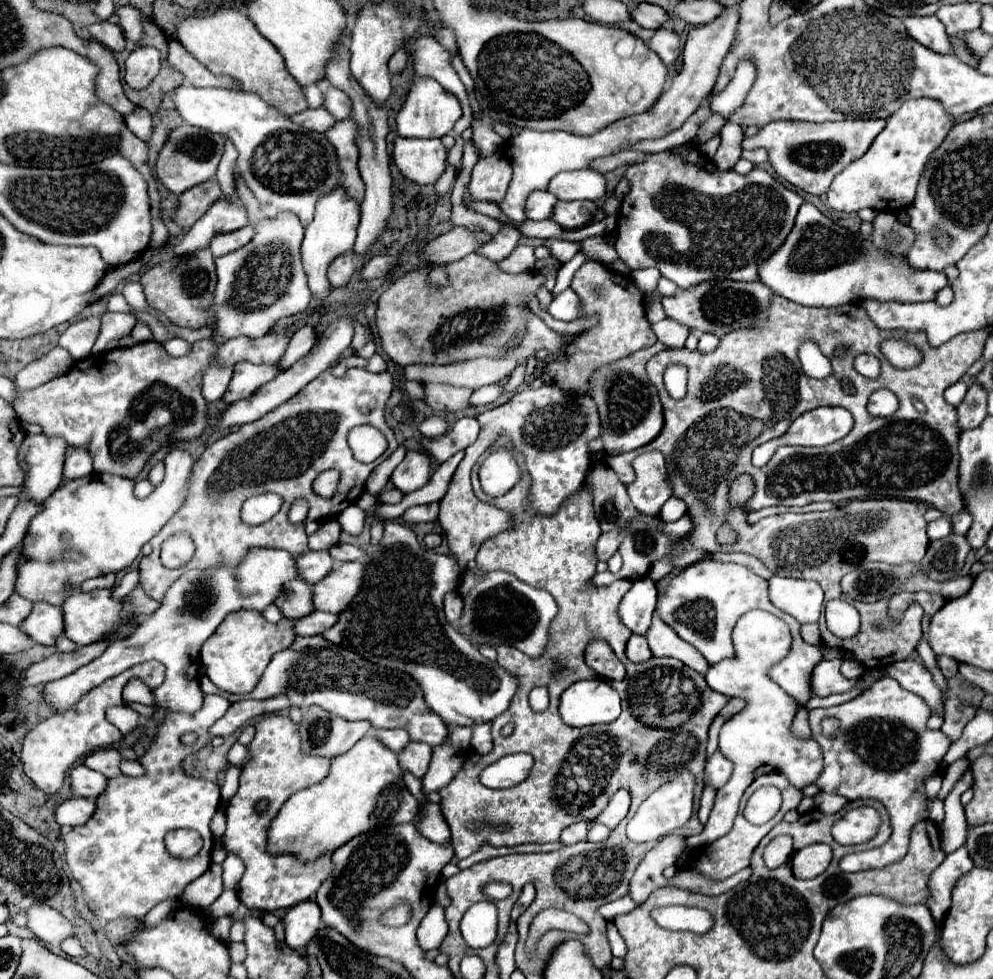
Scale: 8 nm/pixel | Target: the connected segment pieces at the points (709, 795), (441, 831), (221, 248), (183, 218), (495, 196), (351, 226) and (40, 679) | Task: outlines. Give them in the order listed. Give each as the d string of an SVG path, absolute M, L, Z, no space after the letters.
M704 789L704 795L702 795L702 801L700 801L700 811L698 811L698 819L700 819L702 825L708 821L708 815L710 815L712 805L714 805L714 795L716 795L714 789Z
M428 803L428 817L424 817L424 821L416 823L416 827L424 837L438 844L444 844L450 840L450 829L442 815L440 805L436 805L436 803Z
M246 225L246 227L238 229L236 233L226 233L226 235L214 237L210 249L212 249L214 257L222 257L222 255L232 253L232 251L244 247L246 243L250 243L252 237L254 237L254 229L252 229L252 225Z
M206 181L200 183L180 195L180 207L176 211L174 223L178 223L184 229L190 229L206 211L210 205L222 199L222 189L218 181Z
M500 155L480 157L472 169L470 193L476 201L492 201L498 203L506 193L508 181L512 177L510 163Z
M340 185L332 193L320 197L320 201L316 205L316 217L314 217L312 225L306 227L306 235L304 235L302 249L300 249L302 267L306 271L308 287L310 287L310 293L314 299L326 299L330 295L332 285L328 281L328 267L338 255L344 255L346 251L350 251L354 247L358 221L360 221L358 203L352 197L348 197Z
M100 641L100 645L86 645L72 653L54 653L48 659L30 665L24 671L24 677L18 683L18 687L40 685L40 683L48 683L48 681L66 677L72 671L76 671L78 667L90 663L98 653L104 653L106 647L108 647L108 641Z

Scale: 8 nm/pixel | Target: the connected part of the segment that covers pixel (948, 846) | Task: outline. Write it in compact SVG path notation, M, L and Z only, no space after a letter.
M968 767L964 771L964 775L958 779L956 787L944 799L946 819L940 825L940 833L942 833L942 849L946 854L956 851L958 847L962 847L966 843L968 823L964 817L964 807L960 803L960 795L970 787L972 787L972 771Z

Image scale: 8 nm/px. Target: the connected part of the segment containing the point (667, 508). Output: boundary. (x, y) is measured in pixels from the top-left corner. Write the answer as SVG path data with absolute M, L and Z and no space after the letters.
M672 496L663 505L660 511L660 518L664 522L674 522L680 519L687 512L687 507L684 501Z

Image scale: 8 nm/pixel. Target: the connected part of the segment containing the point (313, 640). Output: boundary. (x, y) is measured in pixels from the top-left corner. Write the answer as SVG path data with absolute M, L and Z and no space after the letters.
M320 635L298 637L292 649L276 653L256 689L246 695L220 691L206 675L200 677L200 687L204 693L226 697L230 703L240 699L268 699L274 695L288 695L292 705L300 709L320 705L322 709L328 709L330 713L336 713L348 721L368 719L374 729L400 727L410 733L412 741L422 741L428 745L440 745L448 735L444 721L436 713L430 713L420 685L410 675L380 667L346 647L326 641Z

